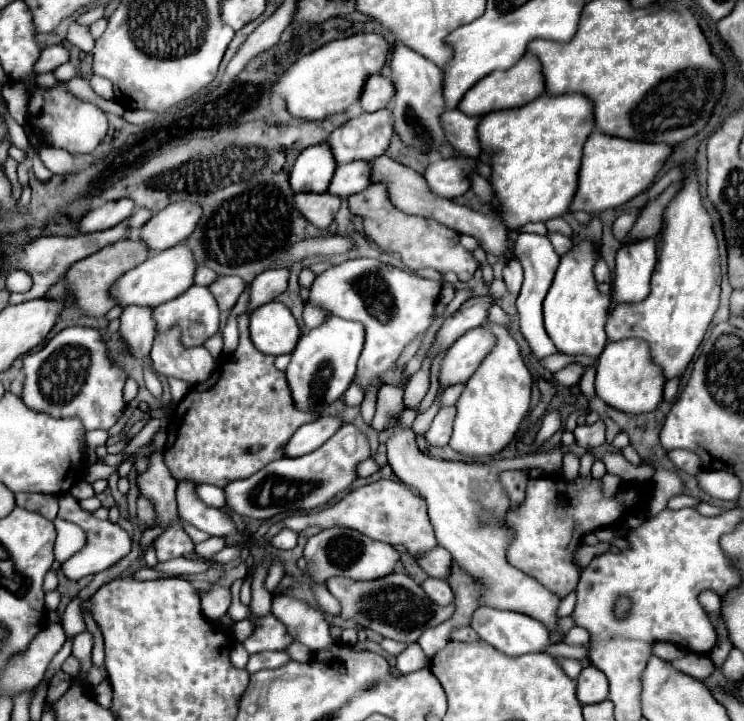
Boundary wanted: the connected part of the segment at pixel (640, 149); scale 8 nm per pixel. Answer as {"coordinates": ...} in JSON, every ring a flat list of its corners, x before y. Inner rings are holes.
{"coordinates":[[592,132,584,144,582,166,578,172,578,190,570,204,570,212,604,212,608,208,618,208,624,202,632,200,644,192,664,166,664,160,670,156,672,146,666,144,642,144,622,138,612,138,602,132]]}

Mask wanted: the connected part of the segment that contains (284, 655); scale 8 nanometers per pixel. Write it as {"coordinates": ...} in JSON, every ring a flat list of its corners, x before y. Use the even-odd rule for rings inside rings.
{"coordinates":[[276,650,276,652,258,652,258,654,252,654,250,660,248,660,248,666,246,670,250,674,258,672,258,670,264,670,264,668,282,668,290,662,290,654,286,650]]}

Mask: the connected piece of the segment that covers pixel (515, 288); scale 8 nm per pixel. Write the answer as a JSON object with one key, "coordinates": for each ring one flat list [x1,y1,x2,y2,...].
{"coordinates":[[508,260,508,264,504,266,504,282,506,282,506,288,512,296,518,296,520,292,520,286,522,286,522,266,518,260]]}

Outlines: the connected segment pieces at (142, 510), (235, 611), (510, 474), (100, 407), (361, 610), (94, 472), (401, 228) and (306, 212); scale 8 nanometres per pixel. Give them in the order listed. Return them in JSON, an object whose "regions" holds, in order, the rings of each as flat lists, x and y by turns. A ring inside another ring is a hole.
{"regions":[[[138,498,138,518,144,520,144,522,152,522,152,516,154,516,154,510,152,510,152,504,146,500,146,498]],[[240,580,232,584,232,604,230,604,230,608,228,608,228,612,226,612,226,614,228,614,230,618,244,620,244,618,248,618,248,606,240,604,240,600,238,600,238,596,236,596,236,586,240,586,240,584,242,584]],[[504,470,504,472,500,472,498,480,504,486,504,492,510,498,510,504,520,506,526,498,526,482,528,482,524,472,522,470]],[[64,328,44,348,26,354,22,364,26,374,22,400,28,408,36,408,54,418,78,416,86,430,110,430,126,408,122,400,126,372,106,358,104,340,94,328]],[[392,572,378,580,358,582,346,576,334,576,326,580,326,588,340,602,340,618,352,622,356,628,370,628,384,638,398,640,402,644,412,644,420,638,420,634,428,628,434,628,454,614,454,602,440,606,434,604,426,592,416,584,408,574]],[[96,462,96,464,92,464,92,466,88,468,86,480,88,480,88,482,94,482,94,480,98,480,98,478,110,476,110,474,116,472,116,470,118,470,118,466,108,466,108,464,104,464,104,462]],[[370,184,362,192,348,196,348,206,354,214,364,218,364,232,384,250,400,254,408,270,416,272,422,268,432,268,440,274,454,272,462,282,468,282,474,276,478,264,472,258,472,254,460,246,456,232,450,232,450,228,442,228,442,224,434,220,422,220,420,216,406,216,404,212,398,212,390,204,386,192,378,188,378,184,376,186]],[[302,192,294,196,294,206,312,226,320,230,328,230,336,212,340,210,340,198,334,198,328,192,324,194]]]}

